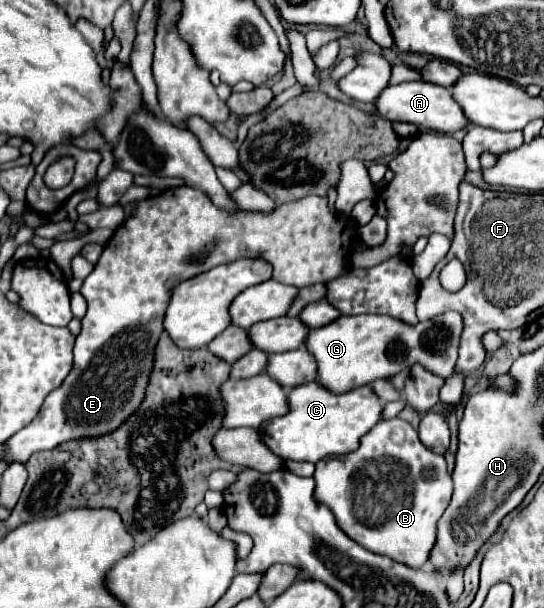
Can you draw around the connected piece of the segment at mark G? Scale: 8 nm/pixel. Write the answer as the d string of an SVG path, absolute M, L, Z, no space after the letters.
M444 312L416 326L402 324L390 316L362 314L340 316L336 322L326 324L324 328L310 330L304 346L316 360L318 382L326 390L342 394L356 386L370 384L372 380L388 378L418 362L442 378L454 376L460 332L462 316L458 312Z

